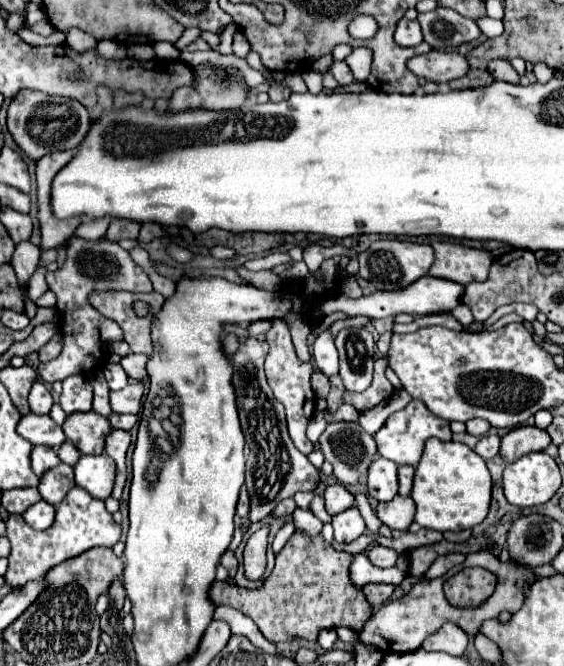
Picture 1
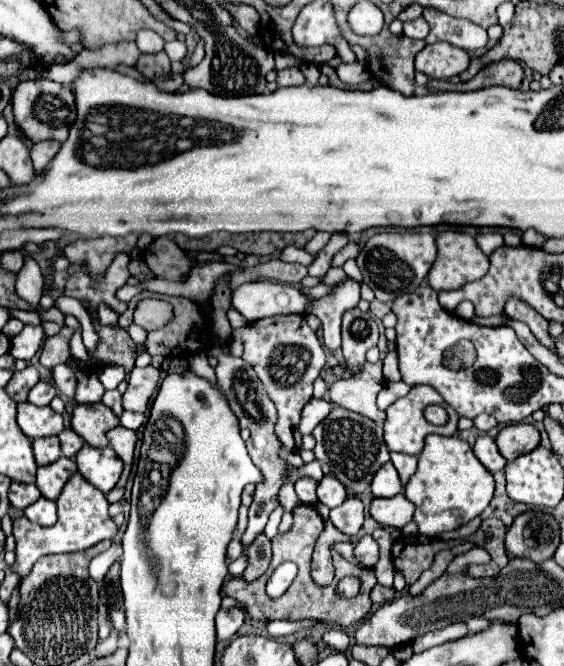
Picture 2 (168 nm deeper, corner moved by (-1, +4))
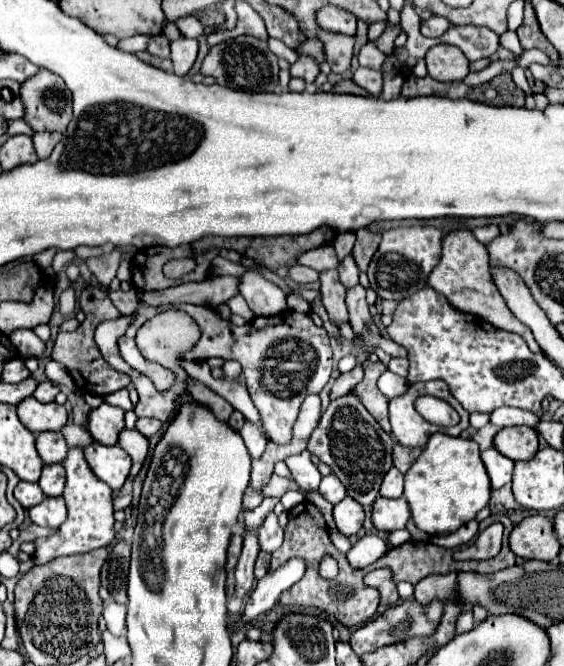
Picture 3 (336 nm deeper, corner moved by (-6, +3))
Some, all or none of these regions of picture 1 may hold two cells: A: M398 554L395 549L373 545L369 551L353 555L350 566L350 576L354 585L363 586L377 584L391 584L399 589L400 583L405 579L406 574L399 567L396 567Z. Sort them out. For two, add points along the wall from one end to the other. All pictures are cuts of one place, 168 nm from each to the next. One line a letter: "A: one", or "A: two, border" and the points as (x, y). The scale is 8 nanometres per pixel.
A: two, border (366, 552), (368, 559), (376, 566), (394, 566)

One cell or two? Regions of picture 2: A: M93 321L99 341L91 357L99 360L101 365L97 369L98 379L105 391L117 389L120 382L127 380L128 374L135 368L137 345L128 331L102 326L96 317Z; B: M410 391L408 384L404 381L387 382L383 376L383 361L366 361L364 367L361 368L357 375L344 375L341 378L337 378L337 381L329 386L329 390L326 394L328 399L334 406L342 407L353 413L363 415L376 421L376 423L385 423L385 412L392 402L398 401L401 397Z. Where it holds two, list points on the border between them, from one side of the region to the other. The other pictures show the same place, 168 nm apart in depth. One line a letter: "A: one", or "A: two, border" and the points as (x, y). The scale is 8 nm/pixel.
A: two, border (101, 365), (105, 363), (119, 364), (125, 369), (127, 374)
B: two, border (387, 382), (376, 395), (376, 405), (384, 412)

